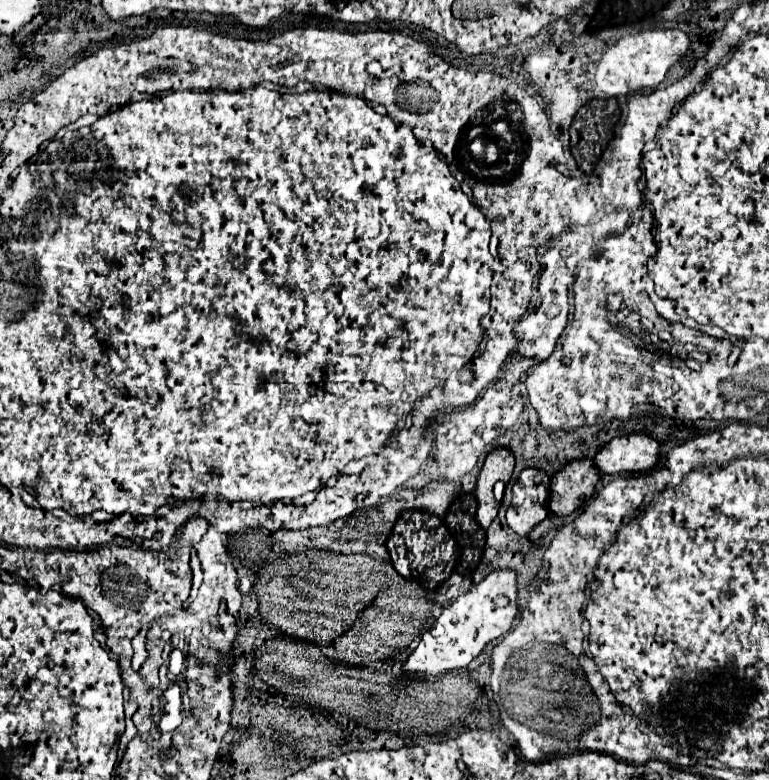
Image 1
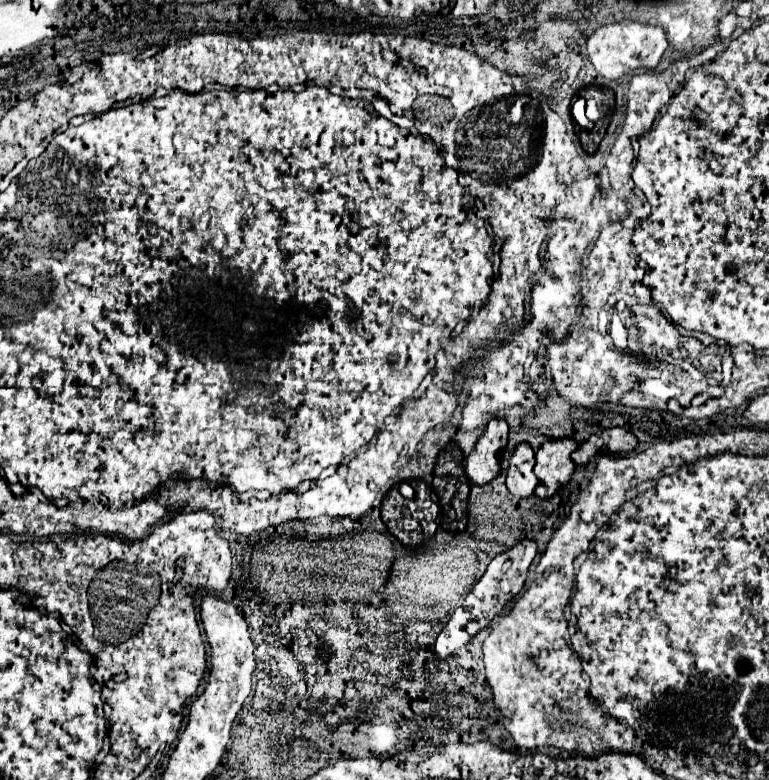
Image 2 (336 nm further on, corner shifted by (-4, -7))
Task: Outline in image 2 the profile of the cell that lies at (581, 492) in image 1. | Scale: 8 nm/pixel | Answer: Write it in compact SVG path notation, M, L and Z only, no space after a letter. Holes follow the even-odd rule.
M573 438L549 440L539 446L535 452L535 476L539 478L539 486L535 488L537 498L549 498L569 482L575 470L571 460L573 450L577 450L577 442Z

